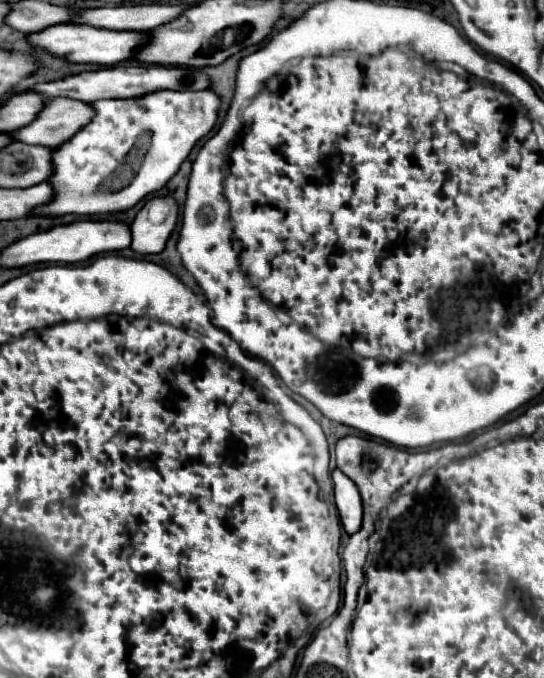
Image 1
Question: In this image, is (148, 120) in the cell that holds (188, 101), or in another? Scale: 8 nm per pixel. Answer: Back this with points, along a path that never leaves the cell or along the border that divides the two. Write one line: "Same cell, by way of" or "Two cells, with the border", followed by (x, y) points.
Same cell, by way of (163, 96), (150, 120)

